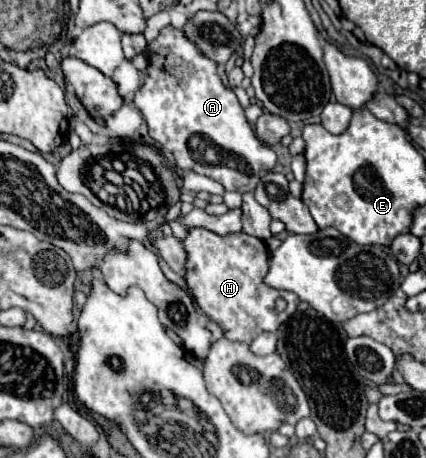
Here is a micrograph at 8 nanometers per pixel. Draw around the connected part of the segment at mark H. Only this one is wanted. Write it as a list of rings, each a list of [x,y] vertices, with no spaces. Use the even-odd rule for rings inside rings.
[[[191,229],[183,245],[187,249],[187,275],[185,275],[187,285],[193,291],[201,313],[213,319],[215,323],[219,323],[227,331],[229,339],[251,343],[263,331],[271,331],[271,333],[277,331],[279,325],[285,323],[297,311],[297,305],[301,303],[301,299],[295,293],[277,291],[263,281],[269,269],[269,251],[263,241],[257,241],[257,237],[249,237],[247,233],[233,233],[227,237],[219,237],[207,229]]]

